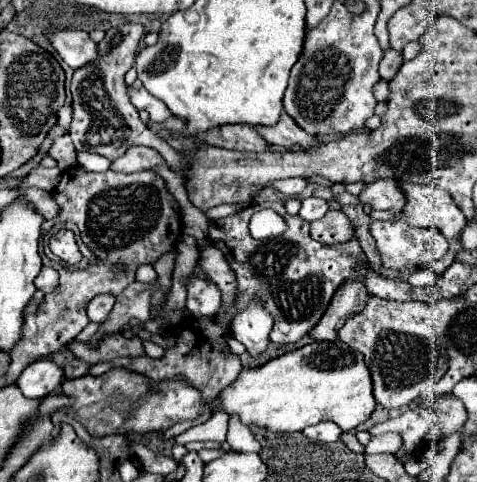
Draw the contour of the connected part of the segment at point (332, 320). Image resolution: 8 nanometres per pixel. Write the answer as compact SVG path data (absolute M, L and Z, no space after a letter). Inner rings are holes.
M347 279L347 283L343 283L339 291L335 291L325 315L309 335L319 341L337 339L337 331L343 327L343 323L347 323L351 315L357 315L359 311L363 311L369 297L371 295L367 295L367 287L363 287L359 279Z

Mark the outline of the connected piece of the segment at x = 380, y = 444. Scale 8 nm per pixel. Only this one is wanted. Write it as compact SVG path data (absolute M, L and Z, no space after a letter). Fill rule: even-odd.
M383 433L371 437L369 445L365 447L365 453L397 453L403 445L403 439L399 433Z

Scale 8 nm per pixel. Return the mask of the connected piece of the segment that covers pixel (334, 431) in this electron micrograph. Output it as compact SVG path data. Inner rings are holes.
M323 421L323 423L307 427L303 433L309 439L313 439L313 441L325 441L325 443L329 443L329 441L337 441L339 439L341 429L339 429L339 425L335 425L331 421Z

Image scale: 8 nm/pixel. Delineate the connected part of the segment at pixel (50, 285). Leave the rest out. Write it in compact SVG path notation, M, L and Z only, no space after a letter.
M43 267L35 279L37 289L41 289L43 293L51 293L57 287L59 281L59 273L53 267Z

